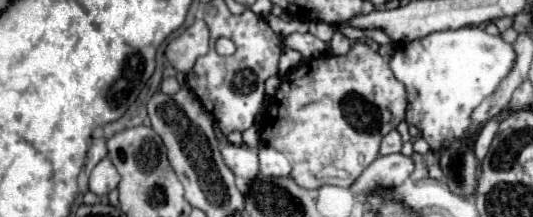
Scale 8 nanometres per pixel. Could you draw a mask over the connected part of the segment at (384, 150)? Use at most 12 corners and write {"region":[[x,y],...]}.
{"region":[[399,131],[381,141],[381,155],[397,153],[403,147]]}

